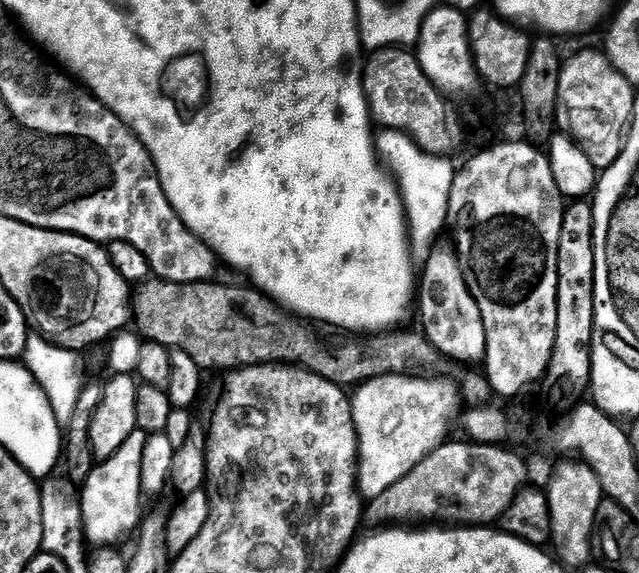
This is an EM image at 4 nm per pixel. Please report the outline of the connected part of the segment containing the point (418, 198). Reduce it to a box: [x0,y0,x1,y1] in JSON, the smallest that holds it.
[375,129,455,250]

